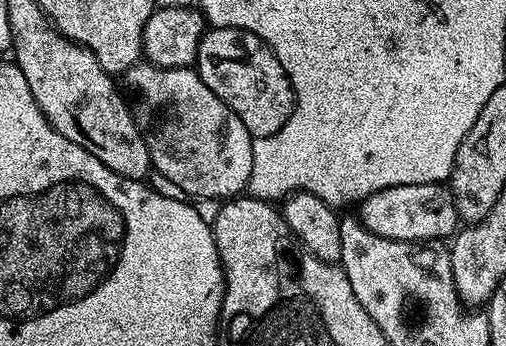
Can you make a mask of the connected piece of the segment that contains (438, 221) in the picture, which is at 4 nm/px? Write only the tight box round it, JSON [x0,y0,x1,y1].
[360,183,460,242]

